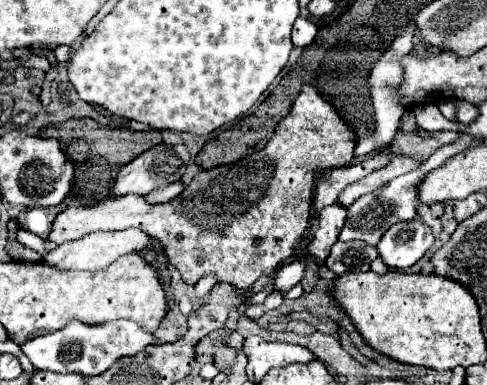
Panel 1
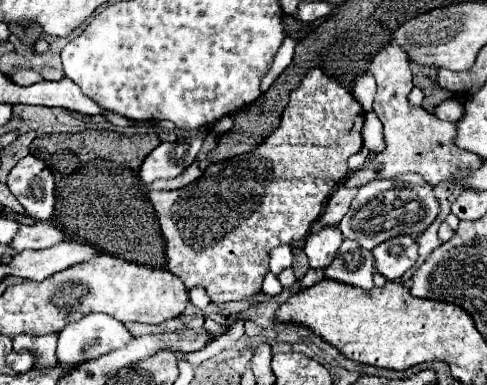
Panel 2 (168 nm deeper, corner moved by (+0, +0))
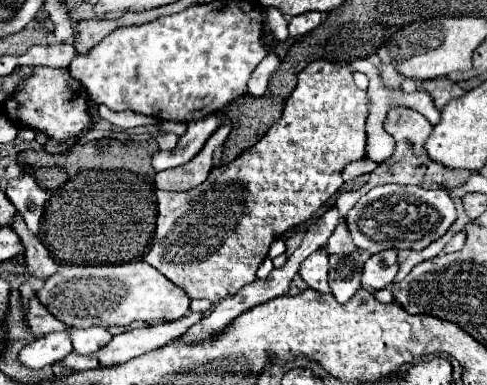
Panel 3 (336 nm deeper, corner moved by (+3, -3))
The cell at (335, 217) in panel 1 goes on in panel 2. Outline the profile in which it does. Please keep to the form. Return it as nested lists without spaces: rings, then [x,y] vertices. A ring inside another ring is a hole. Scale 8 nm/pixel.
[[[320,228],[320,232],[312,234],[304,242],[304,252],[308,256],[310,268],[326,268],[342,244],[342,234],[338,228]]]

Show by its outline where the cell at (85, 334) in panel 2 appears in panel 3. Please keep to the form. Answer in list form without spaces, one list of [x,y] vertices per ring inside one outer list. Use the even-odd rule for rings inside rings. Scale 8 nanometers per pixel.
[[[105,327],[69,329],[69,337],[73,343],[73,351],[79,355],[89,355],[111,341],[111,333]]]

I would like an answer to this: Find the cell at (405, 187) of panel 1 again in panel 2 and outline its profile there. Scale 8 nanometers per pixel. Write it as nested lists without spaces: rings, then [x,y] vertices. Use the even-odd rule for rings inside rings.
[[[402,174],[390,180],[372,180],[362,186],[338,228],[344,238],[350,238],[362,248],[372,250],[374,246],[396,236],[418,236],[434,222],[438,212],[440,204],[436,202],[432,186],[424,182],[424,178],[418,174]]]

